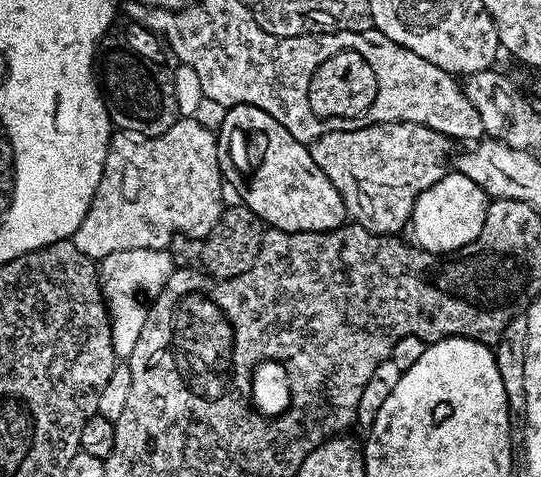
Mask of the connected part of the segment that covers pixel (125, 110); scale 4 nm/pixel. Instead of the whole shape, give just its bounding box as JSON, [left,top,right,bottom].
[94,24,180,137]

